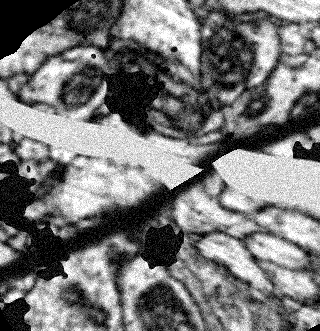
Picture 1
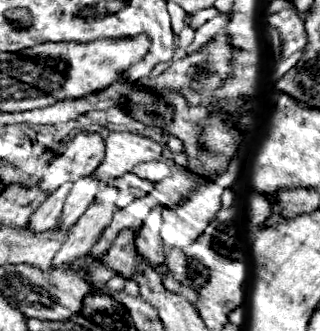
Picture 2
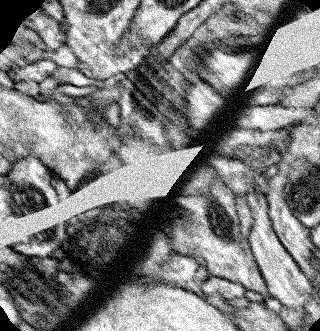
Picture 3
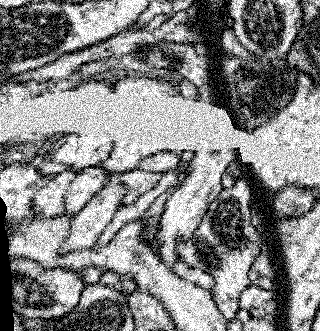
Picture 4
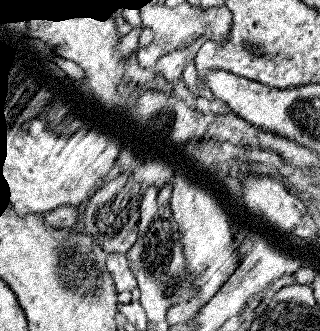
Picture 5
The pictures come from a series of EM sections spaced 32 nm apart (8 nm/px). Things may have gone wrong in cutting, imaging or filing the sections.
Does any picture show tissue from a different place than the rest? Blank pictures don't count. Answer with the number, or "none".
none

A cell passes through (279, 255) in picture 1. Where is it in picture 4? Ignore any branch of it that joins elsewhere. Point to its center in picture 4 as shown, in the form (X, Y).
(88, 183)

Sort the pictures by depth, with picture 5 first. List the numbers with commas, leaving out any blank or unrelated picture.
5, 4, 2, 3, 1

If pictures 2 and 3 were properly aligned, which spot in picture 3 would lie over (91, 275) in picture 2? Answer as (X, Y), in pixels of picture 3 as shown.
(283, 147)

